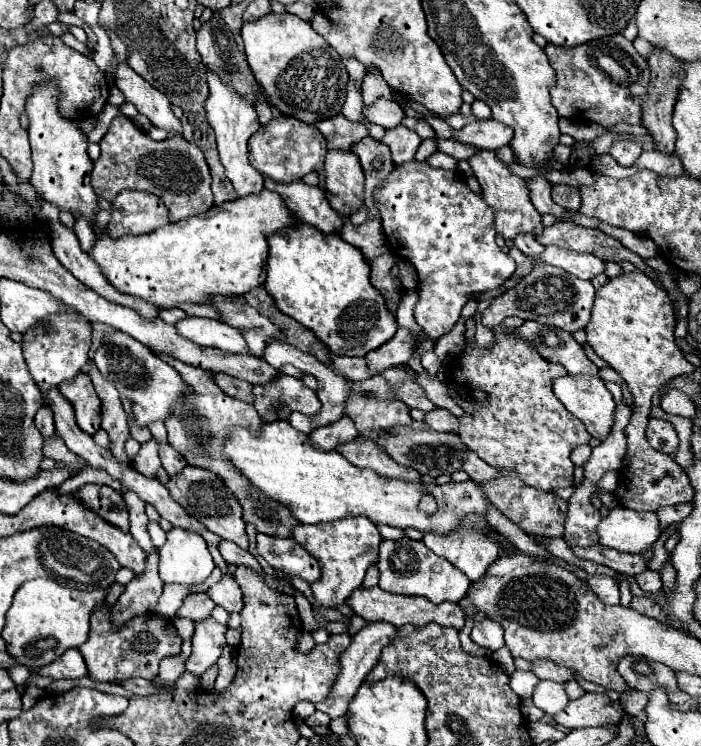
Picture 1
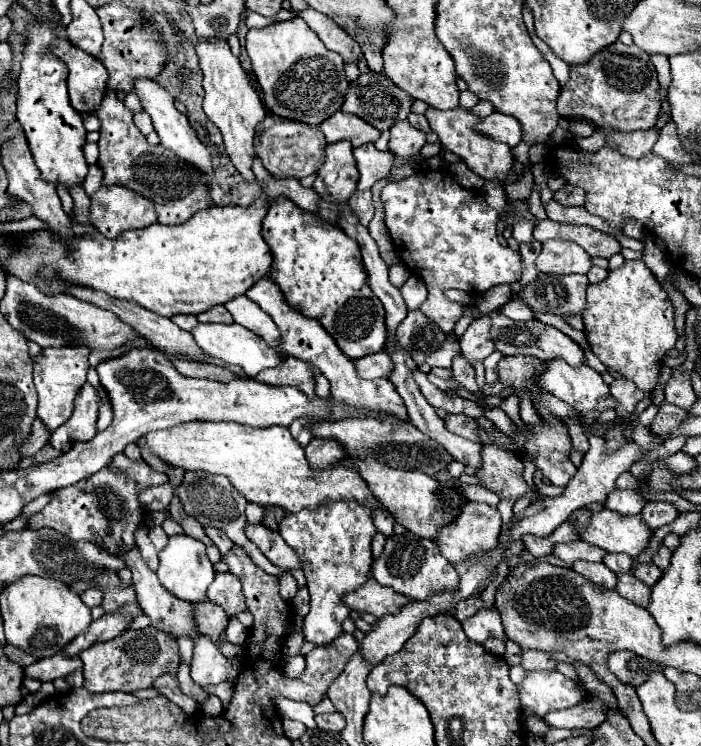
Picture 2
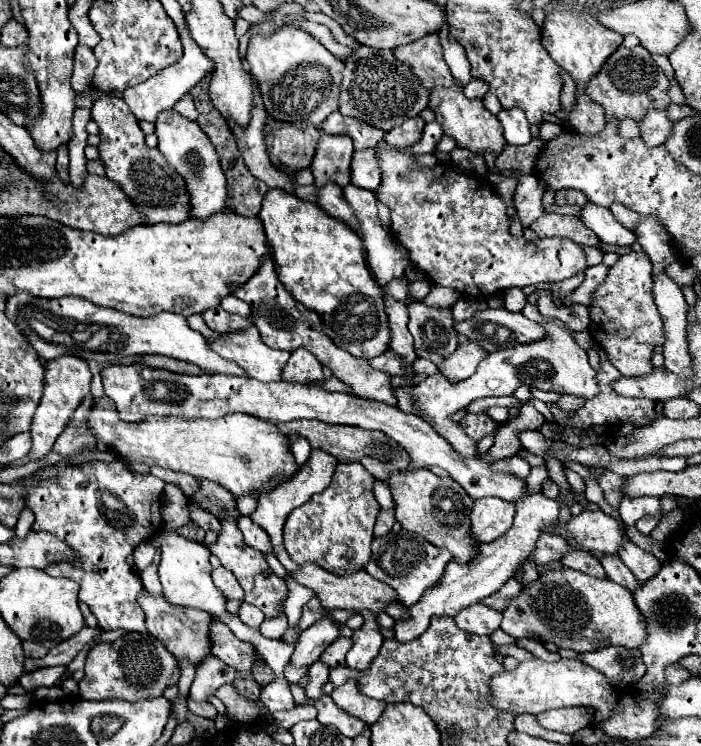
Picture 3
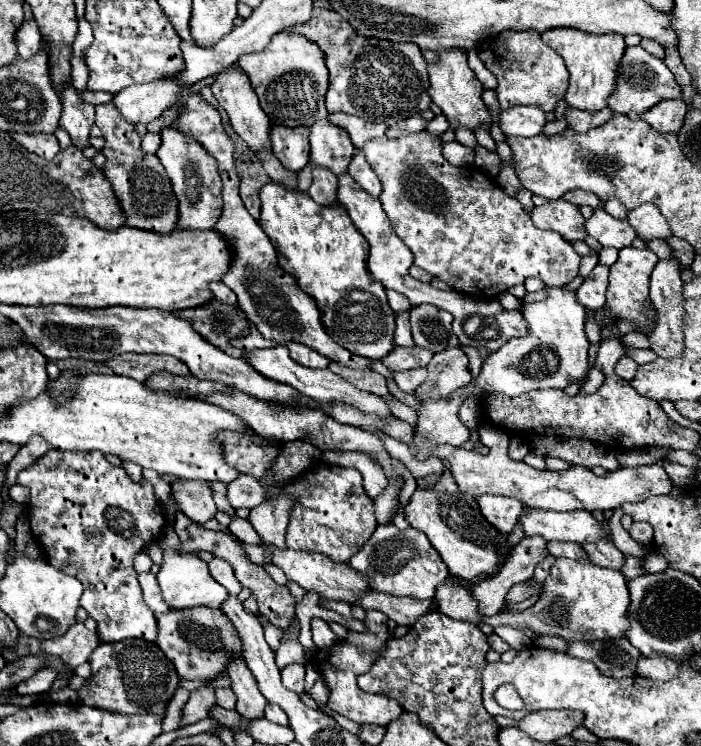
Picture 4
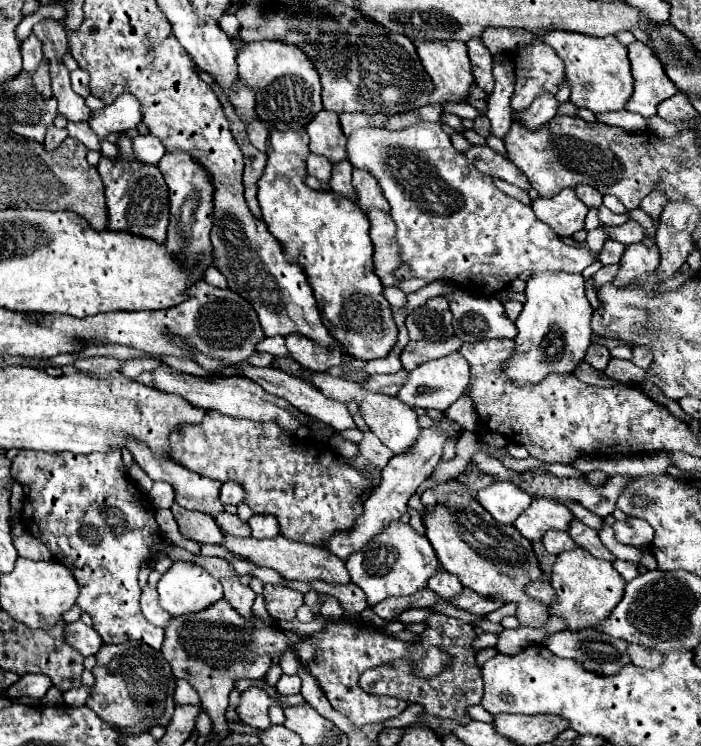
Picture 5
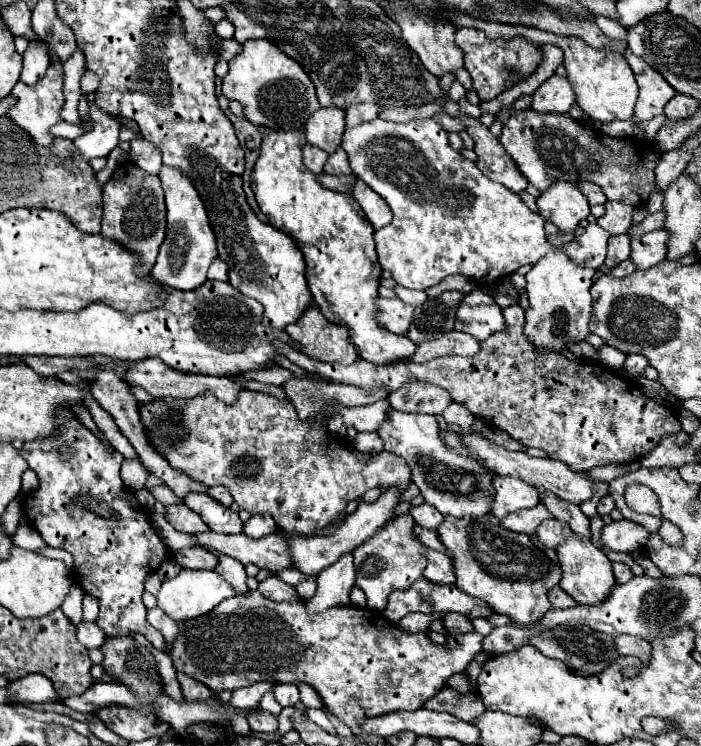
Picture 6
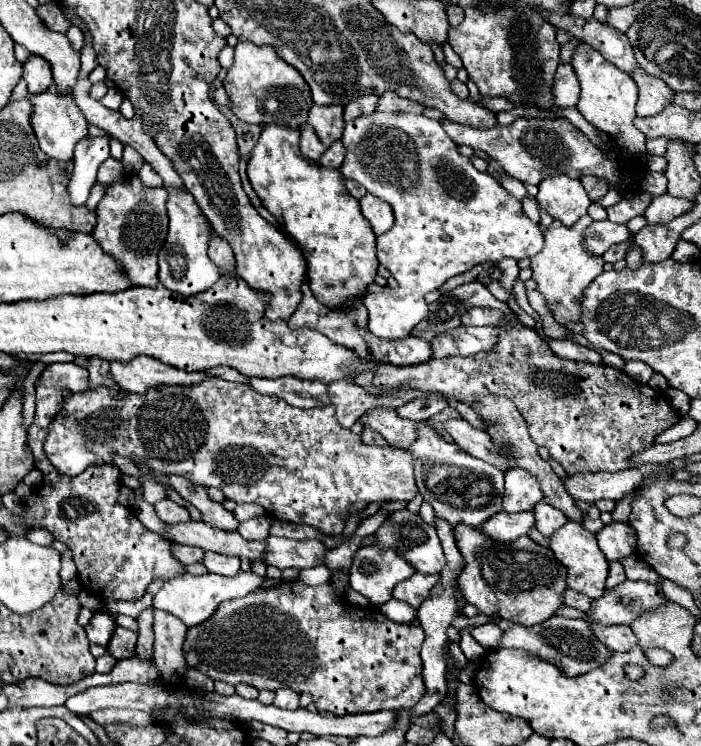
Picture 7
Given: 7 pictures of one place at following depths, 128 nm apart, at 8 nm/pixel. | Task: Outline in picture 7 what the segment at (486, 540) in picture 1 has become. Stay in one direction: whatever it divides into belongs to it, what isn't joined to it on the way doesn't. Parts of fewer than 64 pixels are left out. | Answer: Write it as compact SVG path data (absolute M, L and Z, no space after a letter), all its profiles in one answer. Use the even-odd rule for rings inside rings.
M512 468L506 472L506 492L502 508L504 512L530 512L544 498L540 480L524 468Z

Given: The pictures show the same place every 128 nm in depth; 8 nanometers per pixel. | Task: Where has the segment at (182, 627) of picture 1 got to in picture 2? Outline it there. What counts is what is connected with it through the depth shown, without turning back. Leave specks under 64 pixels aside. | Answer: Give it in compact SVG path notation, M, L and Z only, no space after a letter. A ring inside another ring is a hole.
M180 638L180 640L178 640L178 645L180 660L182 660L184 664L190 666L190 662L192 662L192 648L194 648L194 642L192 642L190 638Z

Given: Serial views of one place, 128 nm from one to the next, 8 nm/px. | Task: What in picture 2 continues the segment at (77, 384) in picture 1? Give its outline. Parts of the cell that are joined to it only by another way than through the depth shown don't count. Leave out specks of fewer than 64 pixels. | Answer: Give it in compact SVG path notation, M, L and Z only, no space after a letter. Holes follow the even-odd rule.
M86 382L80 394L76 396L72 418L50 436L50 444L56 450L70 450L72 444L76 442L92 440L92 436L96 436L96 418L98 418L98 394Z

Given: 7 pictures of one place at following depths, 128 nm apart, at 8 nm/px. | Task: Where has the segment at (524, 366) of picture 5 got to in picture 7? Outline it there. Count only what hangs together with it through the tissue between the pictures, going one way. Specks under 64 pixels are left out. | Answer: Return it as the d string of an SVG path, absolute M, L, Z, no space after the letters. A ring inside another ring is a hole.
M588 214L574 222L570 228L554 220L544 232L544 248L532 256L532 278L538 282L538 290L544 294L548 308L554 312L554 318L564 324L568 320L580 320L580 300L584 288L604 270L602 256L588 256L584 252L584 232L593 220Z

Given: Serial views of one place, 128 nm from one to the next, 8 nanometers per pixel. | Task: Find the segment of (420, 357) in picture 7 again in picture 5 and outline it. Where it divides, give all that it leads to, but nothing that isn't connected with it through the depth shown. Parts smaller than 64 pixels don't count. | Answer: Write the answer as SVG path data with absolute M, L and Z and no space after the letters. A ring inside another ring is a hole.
M328 110L318 112L314 120L308 124L308 134L304 130L272 132L266 152L268 152L268 164L258 184L258 202L262 208L264 222L268 230L284 246L286 258L304 268L304 274L308 276L308 282L314 290L318 308L322 316L330 322L330 334L344 346L346 354L350 354L352 358L368 362L374 358L388 356L388 352L394 348L398 340L398 328L392 320L392 308L388 300L382 296L382 282L374 272L374 260L372 260L374 246L370 240L370 222L366 214L352 200L336 196L332 190L316 192L306 186L306 156L310 152L326 156L332 164L346 158L346 136L342 134L338 112Z

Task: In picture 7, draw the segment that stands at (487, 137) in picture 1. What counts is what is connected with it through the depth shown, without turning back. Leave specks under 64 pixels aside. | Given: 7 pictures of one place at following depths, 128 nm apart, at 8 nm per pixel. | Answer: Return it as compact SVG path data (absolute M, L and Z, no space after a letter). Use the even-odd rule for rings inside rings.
M560 64L556 70L556 78L554 78L554 102L560 108L566 106L576 106L578 96L580 96L580 84L576 80L576 72L570 64Z

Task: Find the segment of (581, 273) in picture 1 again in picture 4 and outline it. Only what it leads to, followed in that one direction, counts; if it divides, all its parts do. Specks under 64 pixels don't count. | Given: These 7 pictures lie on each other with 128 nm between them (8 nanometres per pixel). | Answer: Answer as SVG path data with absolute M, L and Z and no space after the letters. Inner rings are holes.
M428 130L414 132L402 138L376 138L364 144L362 152L382 182L380 202L388 214L394 232L412 250L414 264L428 274L444 280L458 292L476 296L480 300L496 298L514 284L524 284L526 278L534 276L544 280L546 286L564 286L578 276L580 256L572 244L560 238L552 230L540 230L532 224L524 206L508 196L492 178L480 168L454 166L442 156L442 138Z

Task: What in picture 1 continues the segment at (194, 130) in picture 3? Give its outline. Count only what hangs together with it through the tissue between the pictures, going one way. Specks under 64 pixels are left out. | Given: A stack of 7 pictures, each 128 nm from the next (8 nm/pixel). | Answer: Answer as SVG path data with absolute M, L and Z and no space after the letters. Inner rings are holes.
M120 64L116 70L116 86L126 96L126 102L132 102L140 114L148 116L148 120L172 136L182 136L180 120L172 112L172 104L168 96L160 90L152 88L142 76L138 76L128 64Z

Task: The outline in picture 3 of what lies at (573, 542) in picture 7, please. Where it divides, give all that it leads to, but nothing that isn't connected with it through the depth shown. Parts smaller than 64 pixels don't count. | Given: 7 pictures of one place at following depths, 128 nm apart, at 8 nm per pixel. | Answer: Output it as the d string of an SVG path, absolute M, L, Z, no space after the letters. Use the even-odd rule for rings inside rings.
M570 568L546 570L536 582L520 592L518 598L510 600L510 606L502 612L502 630L512 638L536 638L540 642L554 642L560 648L572 648L574 652L592 652L604 648L604 644L590 642L608 642L612 646L638 648L646 638L644 618L634 604L634 596L620 584L614 584L610 578L594 578Z

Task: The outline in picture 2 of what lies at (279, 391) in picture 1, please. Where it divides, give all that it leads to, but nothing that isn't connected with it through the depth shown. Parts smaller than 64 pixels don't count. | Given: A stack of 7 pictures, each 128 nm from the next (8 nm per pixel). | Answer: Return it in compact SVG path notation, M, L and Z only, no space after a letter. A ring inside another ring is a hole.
M294 356L282 360L276 368L268 368L260 372L256 380L272 386L296 386L302 392L306 392L306 396L314 398L314 388L316 388L314 366L306 364L306 360L296 360Z

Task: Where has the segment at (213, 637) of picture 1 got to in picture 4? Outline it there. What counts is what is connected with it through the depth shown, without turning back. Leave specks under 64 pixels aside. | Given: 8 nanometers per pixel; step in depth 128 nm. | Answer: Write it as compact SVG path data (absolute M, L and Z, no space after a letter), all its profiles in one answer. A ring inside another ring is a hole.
M200 688L200 690L194 690L190 692L190 700L186 702L186 706L182 708L182 718L180 718L180 728L188 726L188 724L194 724L202 718L208 716L208 708L212 708L216 702L214 698L214 688Z

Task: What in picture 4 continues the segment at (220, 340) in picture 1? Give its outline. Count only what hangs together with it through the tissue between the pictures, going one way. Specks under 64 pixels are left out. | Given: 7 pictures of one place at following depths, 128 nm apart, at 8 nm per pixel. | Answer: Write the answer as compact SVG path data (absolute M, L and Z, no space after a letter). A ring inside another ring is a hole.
M276 346L276 348L268 348L268 350L252 350L252 352L246 352L248 354L248 362L266 378L272 378L276 382L282 382L282 384L290 384L292 388L296 388L298 392L304 392L306 396L312 396L314 400L320 400L320 402L344 402L352 408L360 408L362 412L368 412L368 414L376 414L380 418L388 418L388 420L394 420L390 408L388 408L388 402L378 396L378 394L372 394L372 392L366 392L366 390L360 390L356 388L354 384L342 380L338 374L330 372L328 368L326 370L314 370L314 368L306 368L306 366L300 366L296 364L290 356L288 356L288 350L284 346Z

